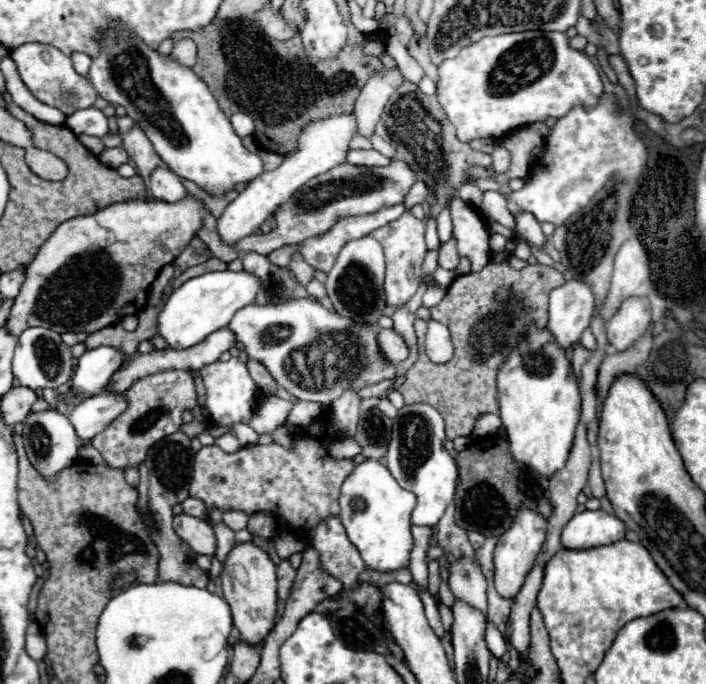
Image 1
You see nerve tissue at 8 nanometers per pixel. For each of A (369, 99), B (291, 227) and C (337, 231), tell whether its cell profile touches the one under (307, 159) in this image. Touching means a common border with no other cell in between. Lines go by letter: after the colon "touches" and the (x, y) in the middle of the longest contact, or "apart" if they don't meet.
A: touches (356, 120)
B: touches (305, 183)
C: apart

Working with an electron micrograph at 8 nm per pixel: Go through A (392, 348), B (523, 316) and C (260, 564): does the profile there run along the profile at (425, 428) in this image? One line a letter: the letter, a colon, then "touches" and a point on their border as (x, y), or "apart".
A: apart
B: touches (435, 409)
C: apart

